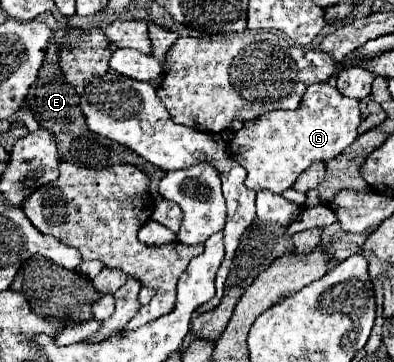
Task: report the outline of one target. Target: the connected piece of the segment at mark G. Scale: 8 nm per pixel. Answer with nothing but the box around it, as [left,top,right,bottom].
[228,82,358,194]

